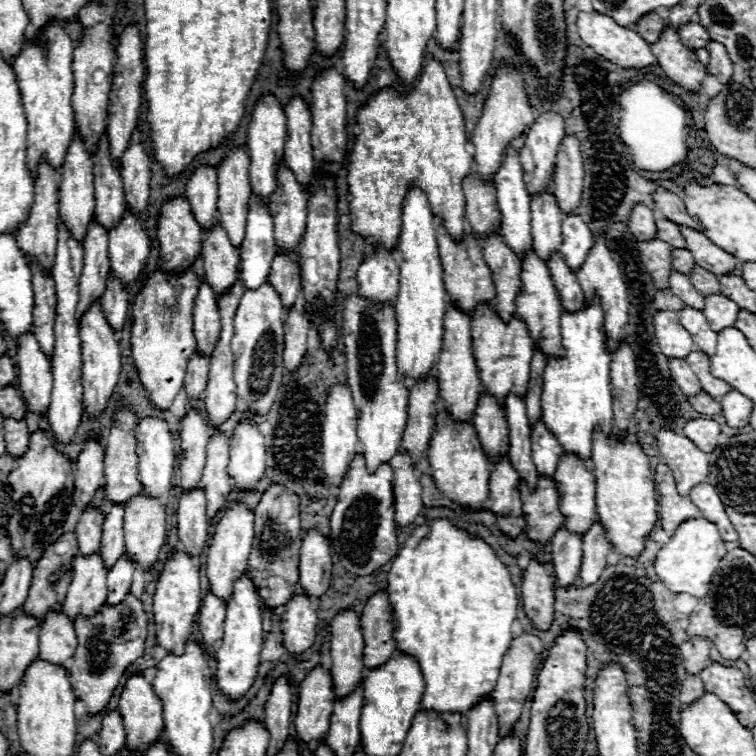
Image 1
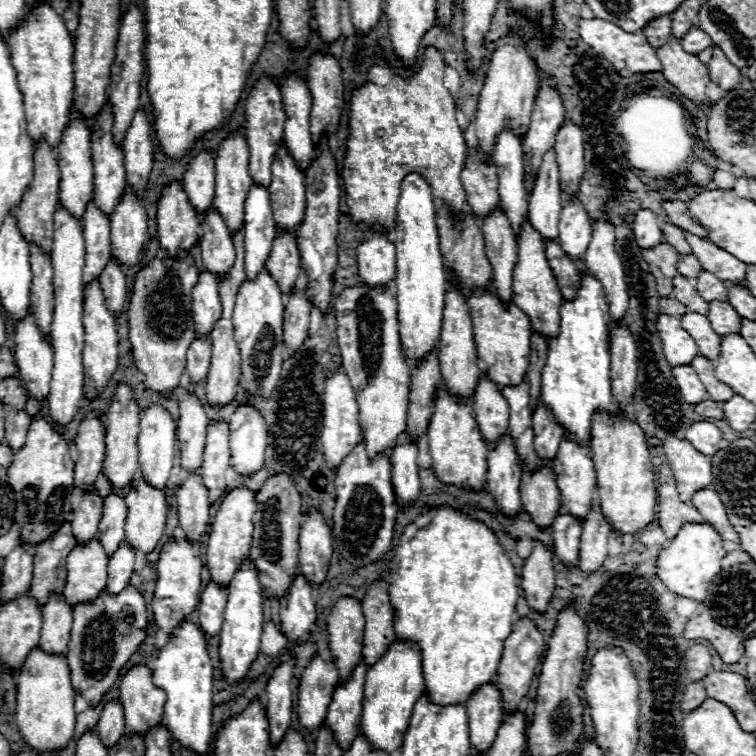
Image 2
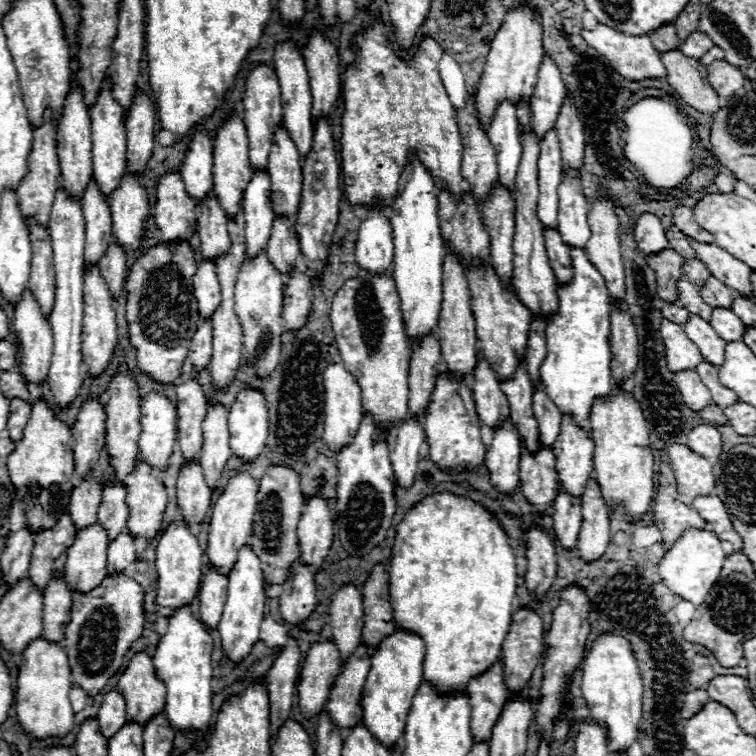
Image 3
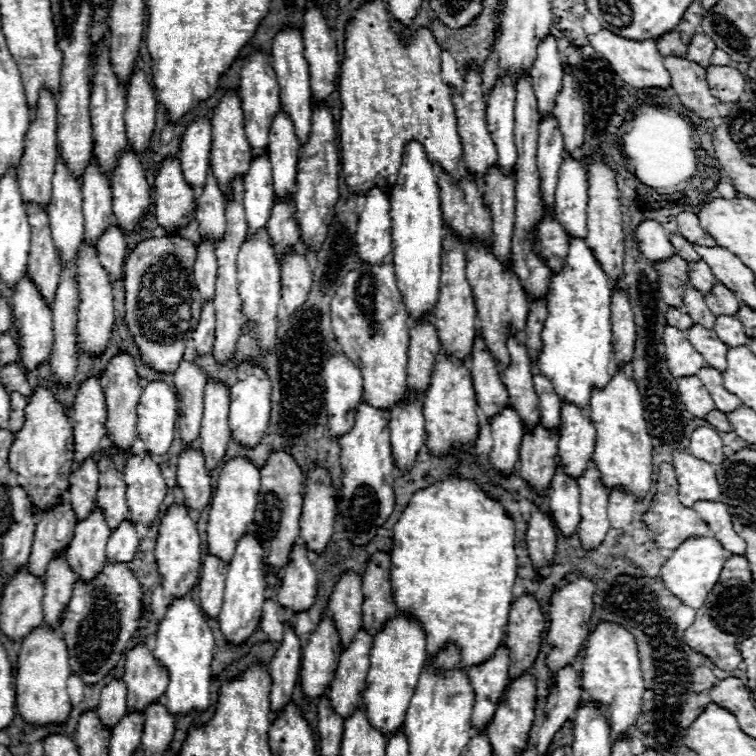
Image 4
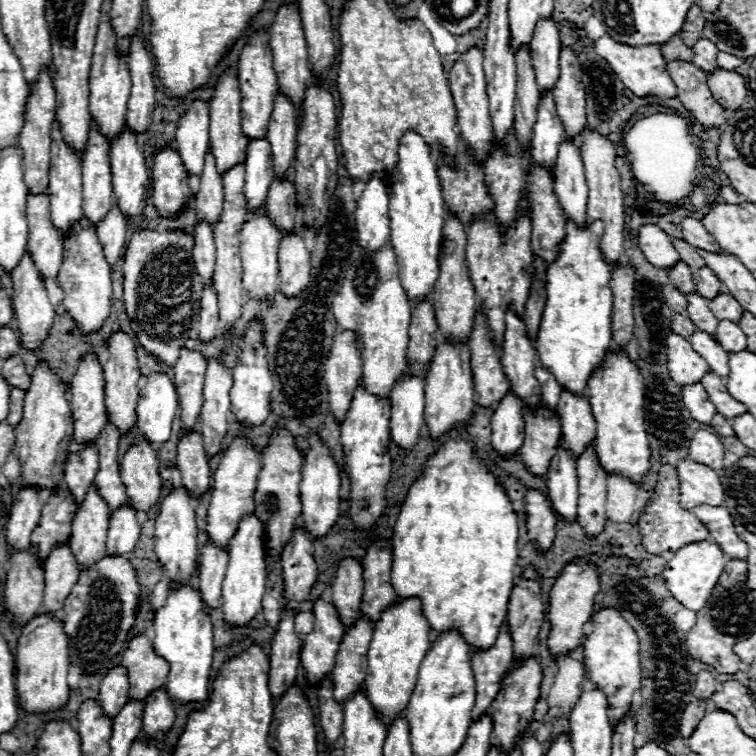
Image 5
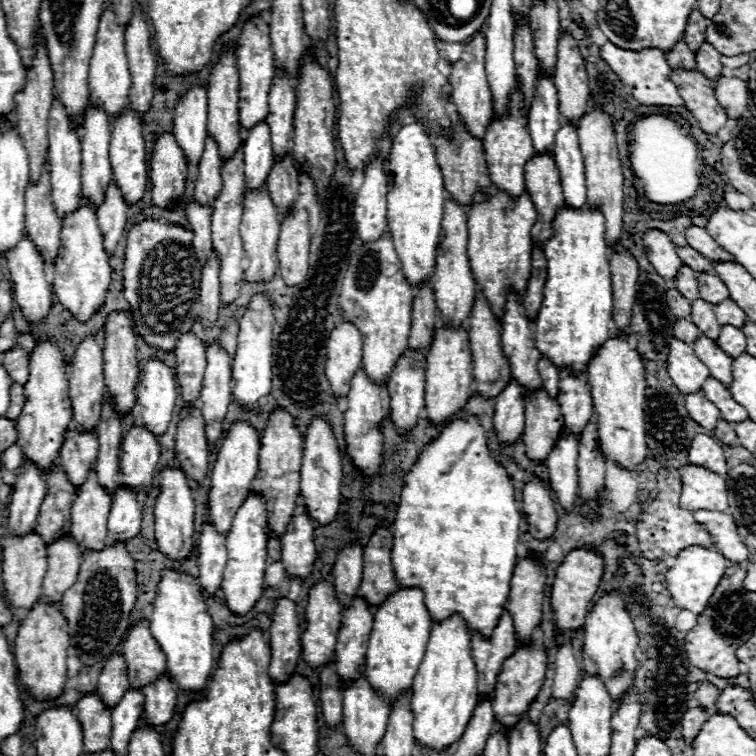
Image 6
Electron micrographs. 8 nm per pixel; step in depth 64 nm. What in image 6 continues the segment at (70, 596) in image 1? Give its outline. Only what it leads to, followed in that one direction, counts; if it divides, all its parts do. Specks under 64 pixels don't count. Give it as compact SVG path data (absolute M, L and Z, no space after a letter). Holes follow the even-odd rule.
M92 470L88 480L76 492L70 512L70 536L82 552L104 548L110 504L110 496L102 490L96 480L96 472Z

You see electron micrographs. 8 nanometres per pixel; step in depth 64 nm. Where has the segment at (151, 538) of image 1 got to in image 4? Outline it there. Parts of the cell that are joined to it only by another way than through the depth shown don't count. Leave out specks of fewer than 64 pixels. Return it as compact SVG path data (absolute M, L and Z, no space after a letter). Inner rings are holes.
M132 454L124 466L124 482L128 486L126 500L130 508L130 520L138 526L150 526L164 502L166 484L158 464L150 454Z

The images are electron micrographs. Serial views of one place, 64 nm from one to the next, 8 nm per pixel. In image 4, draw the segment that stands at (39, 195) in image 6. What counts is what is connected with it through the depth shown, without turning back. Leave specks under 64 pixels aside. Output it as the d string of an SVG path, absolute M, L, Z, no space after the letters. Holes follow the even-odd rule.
M36 204L28 206L28 220L32 224L30 236L30 262L28 262L28 276L44 296L44 302L50 306L54 300L56 286L60 282L60 262L58 252L52 242L48 216Z

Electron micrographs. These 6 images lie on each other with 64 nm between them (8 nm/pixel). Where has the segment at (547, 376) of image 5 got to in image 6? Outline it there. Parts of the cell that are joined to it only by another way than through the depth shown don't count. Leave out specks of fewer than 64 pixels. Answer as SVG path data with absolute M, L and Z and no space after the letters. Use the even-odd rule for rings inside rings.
M542 358L538 362L538 372L540 372L540 378L542 378L542 388L548 392L548 396L556 398L560 388L558 388L558 368L552 366L546 358Z

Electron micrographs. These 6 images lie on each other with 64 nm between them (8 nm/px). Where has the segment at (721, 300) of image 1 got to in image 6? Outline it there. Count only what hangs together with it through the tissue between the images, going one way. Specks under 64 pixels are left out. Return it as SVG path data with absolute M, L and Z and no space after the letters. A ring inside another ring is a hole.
M722 326L720 330L722 332L720 332L716 344L720 344L720 348L724 348L724 352L728 352L732 358L740 356L740 352L746 352L746 336L740 328Z

